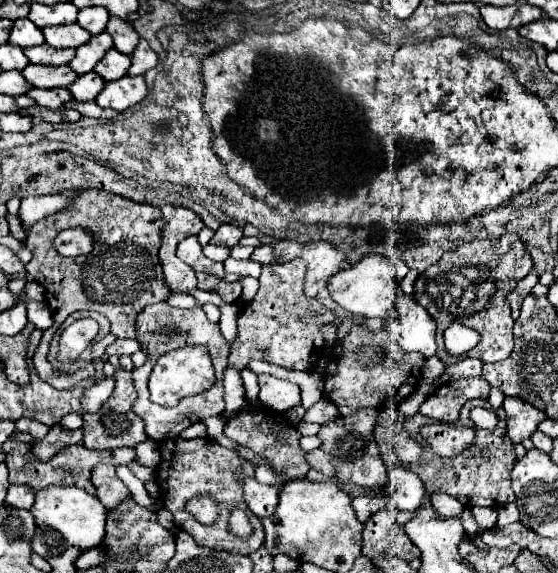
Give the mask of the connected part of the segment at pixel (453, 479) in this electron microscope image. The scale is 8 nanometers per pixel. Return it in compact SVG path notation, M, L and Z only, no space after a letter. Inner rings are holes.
M466 404L466 408L462 408L456 424L470 426L476 430L474 444L456 458L440 458L438 454L424 454L424 456L420 456L420 462L416 462L412 466L412 470L422 478L428 492L444 492L448 496L454 496L464 508L474 508L474 506L500 508L502 504L514 502L514 498L516 498L514 490L512 490L512 482L510 482L510 472L516 464L516 452L506 434L506 414L502 408L498 408L496 428L480 430L472 424L468 406L470 404Z

